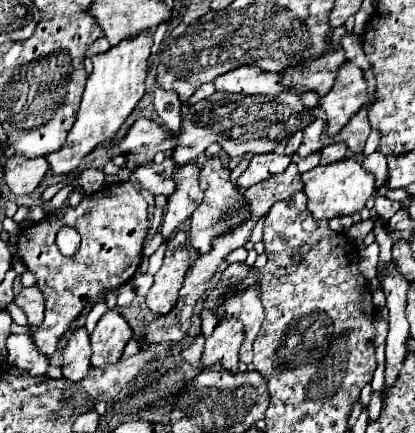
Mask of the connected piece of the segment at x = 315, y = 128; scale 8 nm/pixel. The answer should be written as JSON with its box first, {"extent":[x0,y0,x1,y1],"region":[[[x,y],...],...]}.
{"extent":[298,120,324,156],"region":[[[324,120],[320,122],[310,122],[302,132],[304,132],[304,138],[302,138],[302,144],[298,148],[298,154],[300,156],[308,156],[312,152],[318,152],[322,148],[320,144],[320,132],[322,132],[322,126],[324,126]]]}

